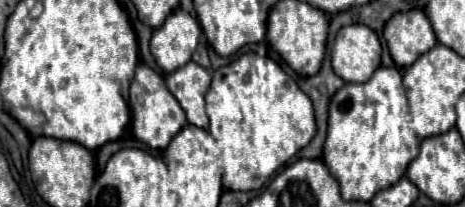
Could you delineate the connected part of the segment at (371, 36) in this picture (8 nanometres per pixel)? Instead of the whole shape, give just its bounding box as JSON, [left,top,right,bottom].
[331,25,381,83]

